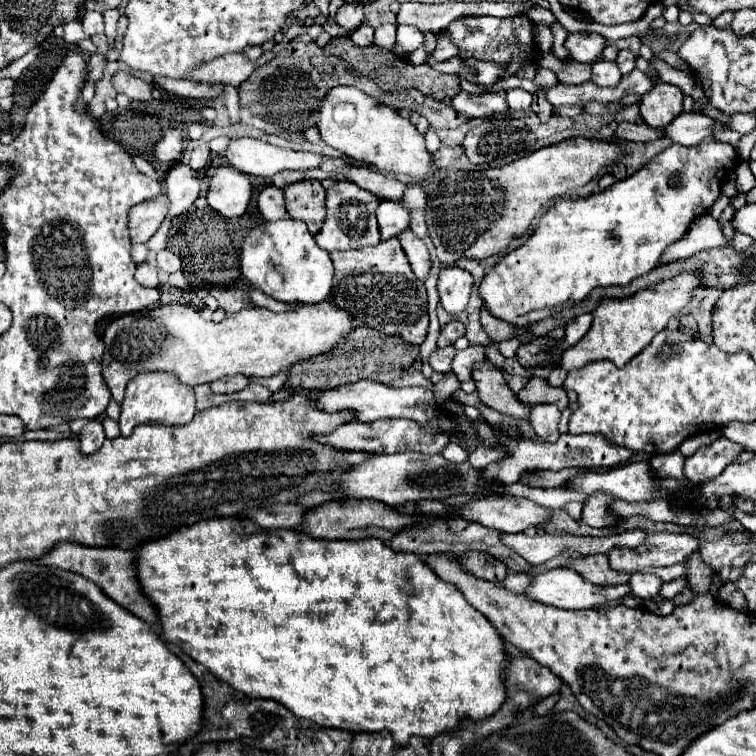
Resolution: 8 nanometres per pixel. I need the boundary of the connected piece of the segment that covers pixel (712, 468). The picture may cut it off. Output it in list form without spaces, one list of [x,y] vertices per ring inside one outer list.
[[[722,437],[706,447],[700,447],[692,457],[688,457],[684,465],[684,475],[692,483],[712,481],[712,477],[718,477],[740,453],[742,453],[740,445]]]

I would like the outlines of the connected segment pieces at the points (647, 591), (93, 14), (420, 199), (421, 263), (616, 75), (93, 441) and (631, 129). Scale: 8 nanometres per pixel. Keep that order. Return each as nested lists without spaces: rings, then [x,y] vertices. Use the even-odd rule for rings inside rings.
[[[636,571],[628,579],[628,585],[632,589],[632,595],[646,599],[646,597],[656,597],[658,595],[658,591],[662,587],[662,581],[656,575],[652,575],[652,573],[640,573],[640,571]]]
[[[86,11],[80,19],[82,23],[82,29],[88,37],[96,35],[96,33],[104,33],[104,21],[102,21],[102,13],[98,11]]]
[[[410,185],[410,189],[406,189],[406,193],[404,193],[404,201],[412,207],[424,207],[426,205],[426,195],[424,195],[420,185]]]
[[[404,229],[402,233],[398,233],[398,241],[412,265],[412,271],[416,273],[416,277],[420,281],[424,281],[430,267],[432,267],[432,259],[430,259],[430,253],[428,253],[424,241],[420,237],[416,237],[412,233],[412,229]]]
[[[596,61],[592,67],[592,81],[600,87],[616,87],[622,79],[622,73],[616,61]]]
[[[98,419],[86,421],[86,425],[82,427],[82,431],[78,433],[78,443],[80,443],[80,451],[84,455],[90,455],[94,451],[98,451],[102,447],[102,443],[106,441],[102,423]]]
[[[620,123],[616,137],[624,141],[634,141],[634,143],[648,143],[654,139],[662,139],[664,133],[662,129],[648,127],[646,123]]]

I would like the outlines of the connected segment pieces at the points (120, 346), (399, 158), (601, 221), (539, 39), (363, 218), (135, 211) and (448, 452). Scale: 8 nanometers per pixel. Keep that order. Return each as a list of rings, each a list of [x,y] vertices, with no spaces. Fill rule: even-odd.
[[[328,301],[314,303],[314,305],[298,305],[296,311],[286,311],[286,313],[272,313],[262,307],[252,307],[222,319],[220,323],[202,319],[198,311],[186,305],[166,305],[166,307],[156,307],[152,311],[122,315],[108,325],[108,329],[104,331],[106,349],[102,357],[102,377],[116,403],[122,403],[128,381],[138,373],[166,371],[176,375],[184,385],[190,385],[190,387],[212,383],[216,379],[238,375],[238,373],[246,377],[272,377],[302,359],[310,359],[332,349],[350,331],[352,331],[352,317],[344,309],[338,309],[334,303],[328,303]]]
[[[334,87],[322,101],[318,111],[318,131],[322,141],[350,157],[370,161],[380,173],[396,173],[408,175],[414,179],[426,177],[432,155],[426,151],[424,137],[416,131],[416,127],[400,117],[400,113],[376,97],[366,95],[356,87]]]
[[[706,137],[694,147],[672,143],[632,177],[616,181],[596,195],[586,199],[558,199],[540,217],[528,241],[508,251],[482,279],[478,293],[486,309],[492,317],[522,327],[580,303],[596,287],[628,285],[632,279],[646,275],[660,261],[660,253],[672,241],[678,241],[688,231],[690,223],[704,215],[720,197],[722,179],[736,167],[736,161],[736,149],[728,143],[714,141],[714,137]]]
[[[544,25],[534,27],[534,41],[540,53],[548,53],[552,49],[552,31]]]
[[[336,181],[326,191],[326,219],[324,219],[322,229],[316,233],[316,243],[326,251],[378,245],[382,241],[380,231],[378,231],[378,223],[376,223],[376,215],[374,215],[378,203],[380,203],[380,199],[376,195],[360,189],[356,183]]]
[[[156,195],[148,201],[142,201],[130,211],[130,237],[132,243],[146,243],[160,227],[168,213],[168,197]]]
[[[448,443],[446,449],[444,449],[444,453],[442,453],[442,457],[446,461],[452,461],[452,463],[464,463],[466,457],[468,457],[468,453],[462,447],[458,447],[456,443]]]

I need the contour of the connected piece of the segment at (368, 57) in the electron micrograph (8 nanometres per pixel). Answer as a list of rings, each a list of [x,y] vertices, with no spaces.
[[[334,37],[330,39],[330,43],[324,49],[328,55],[336,55],[340,59],[344,59],[346,63],[350,63],[358,73],[370,77],[382,91],[400,91],[400,89],[418,89],[422,91],[426,97],[432,99],[446,99],[446,97],[454,97],[460,93],[460,77],[458,75],[446,75],[446,73],[438,73],[436,69],[428,67],[428,65],[412,65],[406,59],[398,57],[396,53],[378,47],[378,45],[368,45],[368,47],[356,47],[350,37]]]

